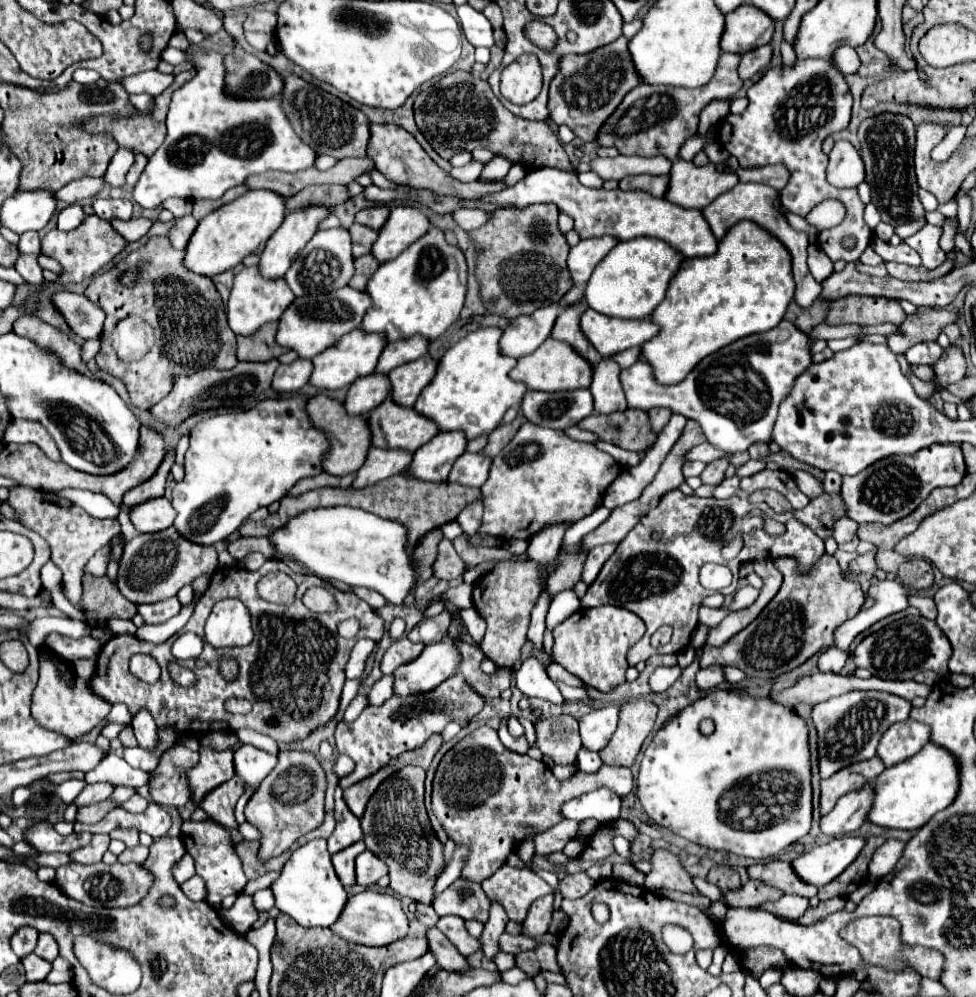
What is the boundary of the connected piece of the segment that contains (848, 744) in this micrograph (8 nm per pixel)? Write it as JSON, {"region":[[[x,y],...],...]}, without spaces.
{"region":[[[851,691],[841,697],[829,699],[813,707],[813,723],[819,733],[819,769],[821,779],[831,777],[839,769],[865,761],[877,755],[877,743],[889,725],[897,721],[905,721],[909,717],[911,703],[881,691]]]}

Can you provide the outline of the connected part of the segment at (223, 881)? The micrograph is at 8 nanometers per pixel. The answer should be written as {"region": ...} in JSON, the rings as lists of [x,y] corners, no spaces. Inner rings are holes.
{"region":[[[185,821],[181,827],[181,837],[187,853],[195,859],[197,875],[201,875],[207,885],[207,903],[219,911],[219,903],[223,897],[239,895],[247,885],[247,877],[243,873],[241,859],[235,853],[235,841],[231,839],[231,833],[215,821]]]}

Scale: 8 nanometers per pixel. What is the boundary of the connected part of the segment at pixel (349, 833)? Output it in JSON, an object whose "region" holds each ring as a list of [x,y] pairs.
{"region":[[[339,786],[335,790],[335,821],[337,821],[337,827],[335,827],[333,835],[329,837],[331,855],[363,839],[359,819],[353,817],[353,813],[347,809],[347,805],[343,801],[343,789]]]}

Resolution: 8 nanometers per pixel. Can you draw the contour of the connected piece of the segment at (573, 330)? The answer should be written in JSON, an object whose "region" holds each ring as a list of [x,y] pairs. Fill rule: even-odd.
{"region":[[[581,299],[575,305],[567,305],[557,317],[551,337],[569,343],[577,353],[581,353],[595,367],[601,361],[601,355],[597,355],[597,349],[589,343],[589,339],[585,339],[585,335],[581,335],[581,327],[579,327],[579,319],[585,309],[587,309],[585,299]]]}

